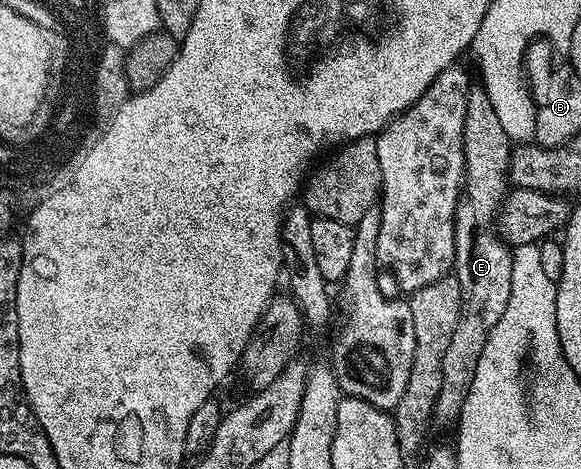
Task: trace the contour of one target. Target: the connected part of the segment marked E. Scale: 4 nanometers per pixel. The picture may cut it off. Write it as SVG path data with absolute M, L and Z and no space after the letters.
M469 88L464 124L464 188L461 189L460 201L456 204L456 226L454 227L454 251L456 252L454 275L460 284L460 310L458 324L454 327L454 335L450 335L450 343L446 346L446 356L442 358L442 391L438 391L438 403L432 412L437 426L455 426L459 422L460 408L470 391L470 383L474 379L478 359L482 359L482 347L486 347L486 339L490 331L494 331L494 323L502 319L502 311L506 311L506 303L510 303L512 249L500 238L494 222L496 214L500 212L500 204L510 188L508 167L513 148L513 142L508 140L506 131L502 131L502 127L498 124L498 115L494 115L494 107L490 107L490 99L484 94L483 88Z

